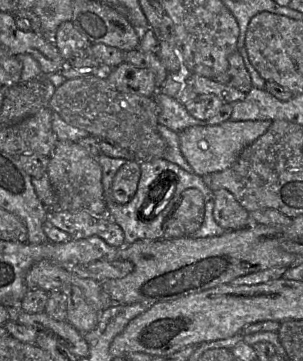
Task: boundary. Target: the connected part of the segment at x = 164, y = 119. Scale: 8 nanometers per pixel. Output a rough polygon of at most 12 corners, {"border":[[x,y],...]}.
{"border":[[159,91],[160,125],[178,133],[207,125],[193,117],[178,98]]}

